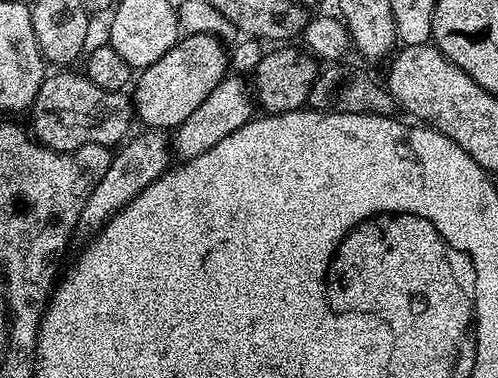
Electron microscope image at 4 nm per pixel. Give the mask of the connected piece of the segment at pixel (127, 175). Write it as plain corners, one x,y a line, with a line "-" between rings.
140,130
136,137
125,139
115,151
106,174
102,174
102,182
90,190
90,198
86,198
86,206
82,206
82,214
78,214
76,223
75,239
80,242
87,242
97,235
99,229
103,228
108,220
118,214
150,182
154,182
163,172
170,167
168,152
170,156
170,136
164,130

